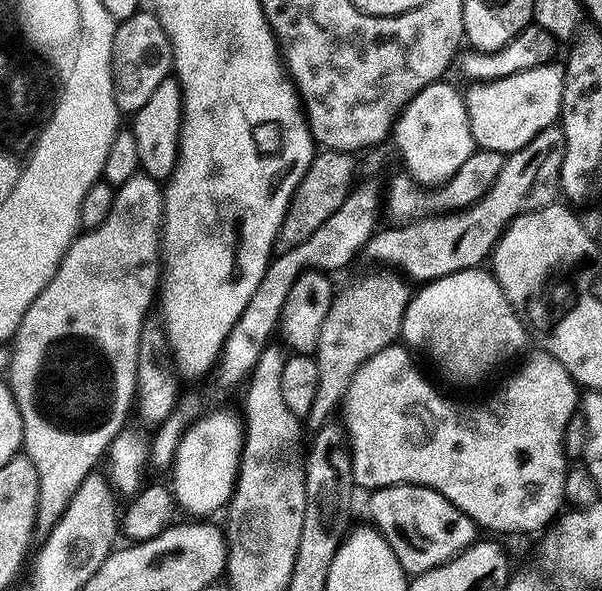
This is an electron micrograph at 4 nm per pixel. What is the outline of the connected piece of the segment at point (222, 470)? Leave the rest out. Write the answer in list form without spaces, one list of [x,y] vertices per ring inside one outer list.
[[[211,411],[208,415],[200,414],[179,440],[179,448],[175,450],[175,460],[170,468],[169,486],[172,496],[180,508],[188,511],[191,517],[211,517],[215,510],[226,508],[235,485],[235,476],[239,469],[240,450],[242,447],[243,425],[238,414],[231,411]]]

